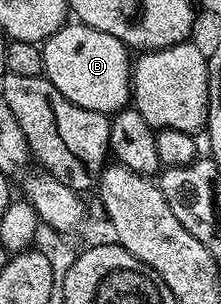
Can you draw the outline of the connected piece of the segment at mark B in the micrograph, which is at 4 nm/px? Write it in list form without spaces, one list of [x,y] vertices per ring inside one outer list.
[[[67,22],[55,34],[51,34],[40,45],[43,58],[43,75],[51,81],[55,90],[67,98],[75,106],[83,106],[83,110],[95,110],[106,114],[116,114],[126,107],[131,100],[131,52],[127,45],[115,34],[103,34],[103,30],[95,30],[80,22]]]

